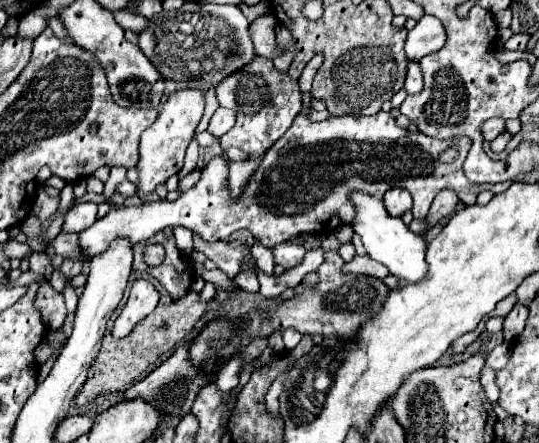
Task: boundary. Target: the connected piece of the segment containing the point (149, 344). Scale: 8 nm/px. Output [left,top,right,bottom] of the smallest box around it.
[76,271,214,407]

